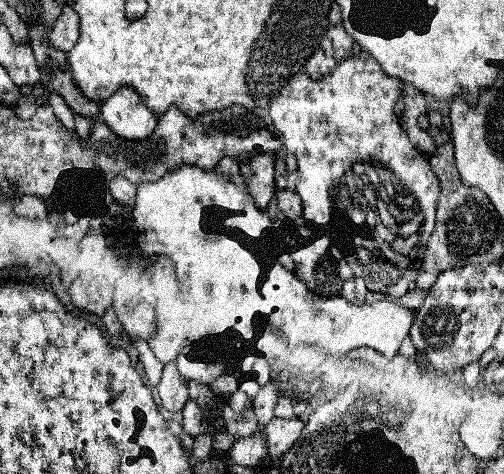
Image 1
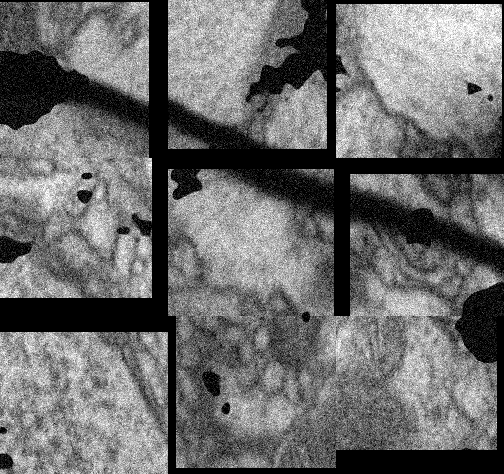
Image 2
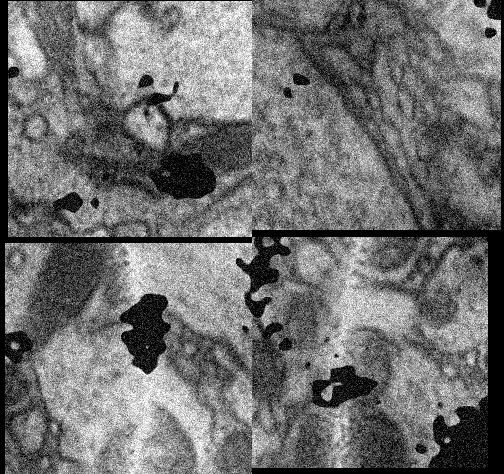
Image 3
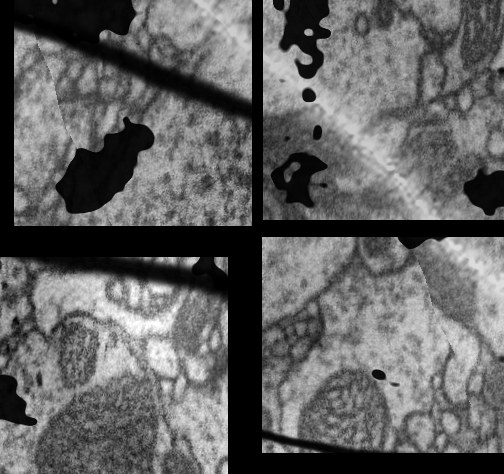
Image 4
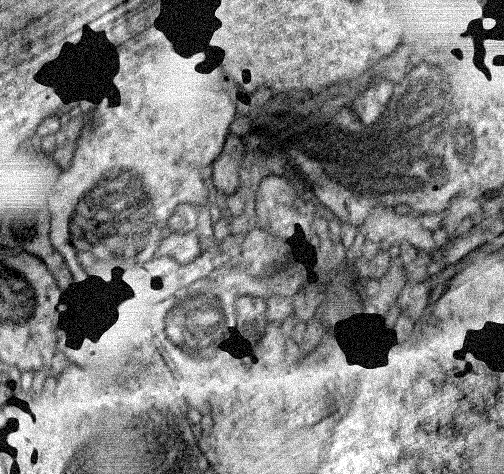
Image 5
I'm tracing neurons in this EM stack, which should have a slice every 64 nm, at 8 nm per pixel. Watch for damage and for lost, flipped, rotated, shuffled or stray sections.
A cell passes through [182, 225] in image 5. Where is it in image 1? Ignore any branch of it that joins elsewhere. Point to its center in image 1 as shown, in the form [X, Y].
[291, 205]

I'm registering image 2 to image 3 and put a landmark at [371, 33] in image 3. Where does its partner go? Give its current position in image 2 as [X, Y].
[114, 220]

